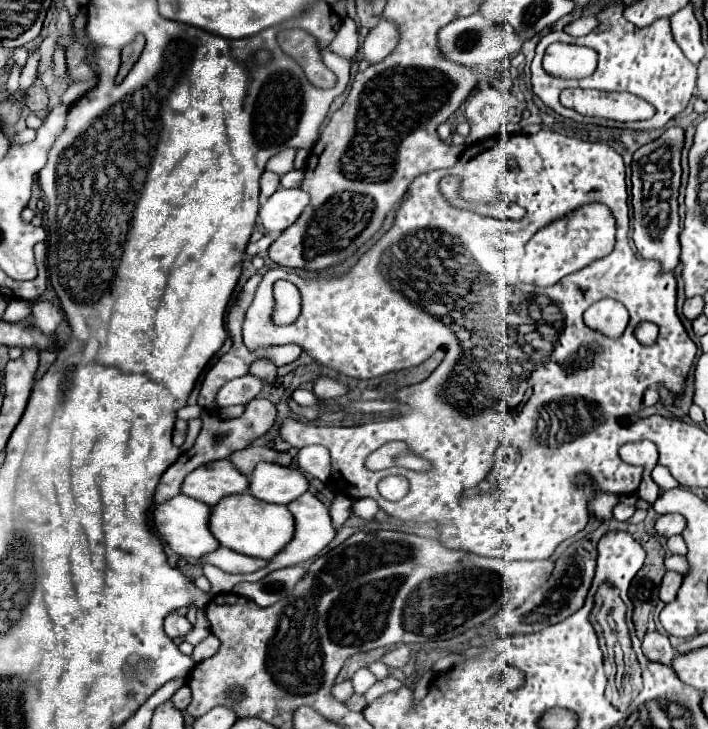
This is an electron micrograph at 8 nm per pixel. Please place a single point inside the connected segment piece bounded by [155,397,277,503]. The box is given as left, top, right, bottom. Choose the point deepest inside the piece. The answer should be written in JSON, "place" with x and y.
{"place":[218,439]}

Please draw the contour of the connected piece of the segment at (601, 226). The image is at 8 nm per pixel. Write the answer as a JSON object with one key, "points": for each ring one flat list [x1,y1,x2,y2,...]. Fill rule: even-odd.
{"points":[[587,205,571,213,571,217,551,223,541,229,527,245,521,259,519,279,523,283,549,287,561,281,565,275,587,267,591,261,605,257,615,247,615,219,605,205]]}

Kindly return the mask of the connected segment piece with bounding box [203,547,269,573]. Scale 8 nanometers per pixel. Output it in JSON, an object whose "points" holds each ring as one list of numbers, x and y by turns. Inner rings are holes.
{"points":[[219,547,217,551,203,557,203,563,211,563,211,565,215,565,215,567,227,571,227,573,253,573,257,569,267,567,269,561,247,557,247,555,235,553,231,549,227,549,227,547]]}

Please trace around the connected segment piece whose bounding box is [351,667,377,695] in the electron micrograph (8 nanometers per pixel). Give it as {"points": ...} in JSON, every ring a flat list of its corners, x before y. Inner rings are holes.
{"points":[[359,669,355,675,353,675,353,679,351,679,351,683,353,683,353,689,355,689,355,693,359,693,359,695,363,695,373,683,375,683,377,679,369,673,369,669]]}

